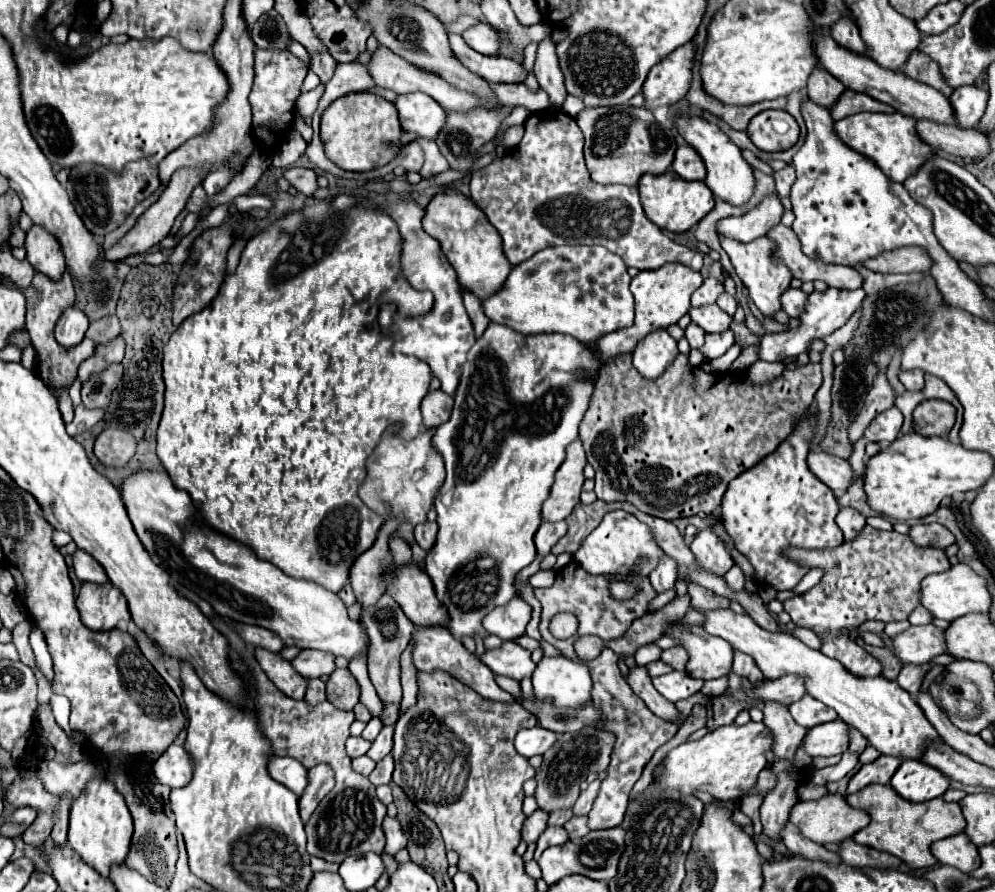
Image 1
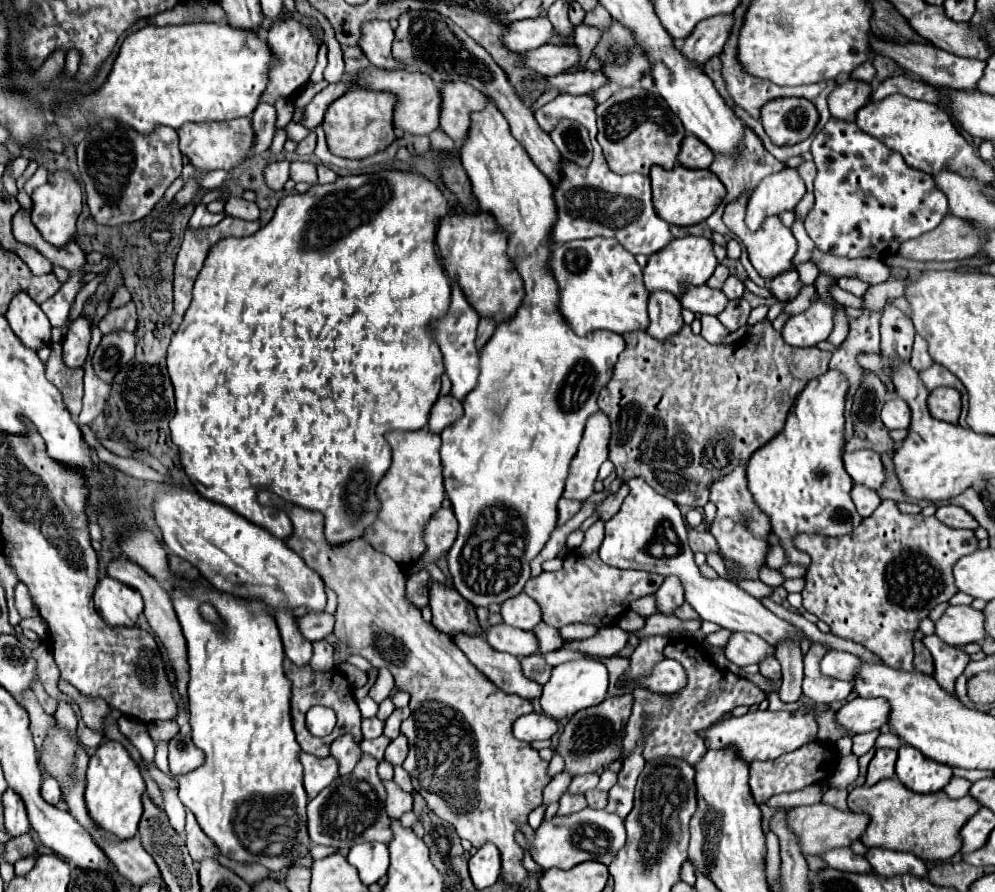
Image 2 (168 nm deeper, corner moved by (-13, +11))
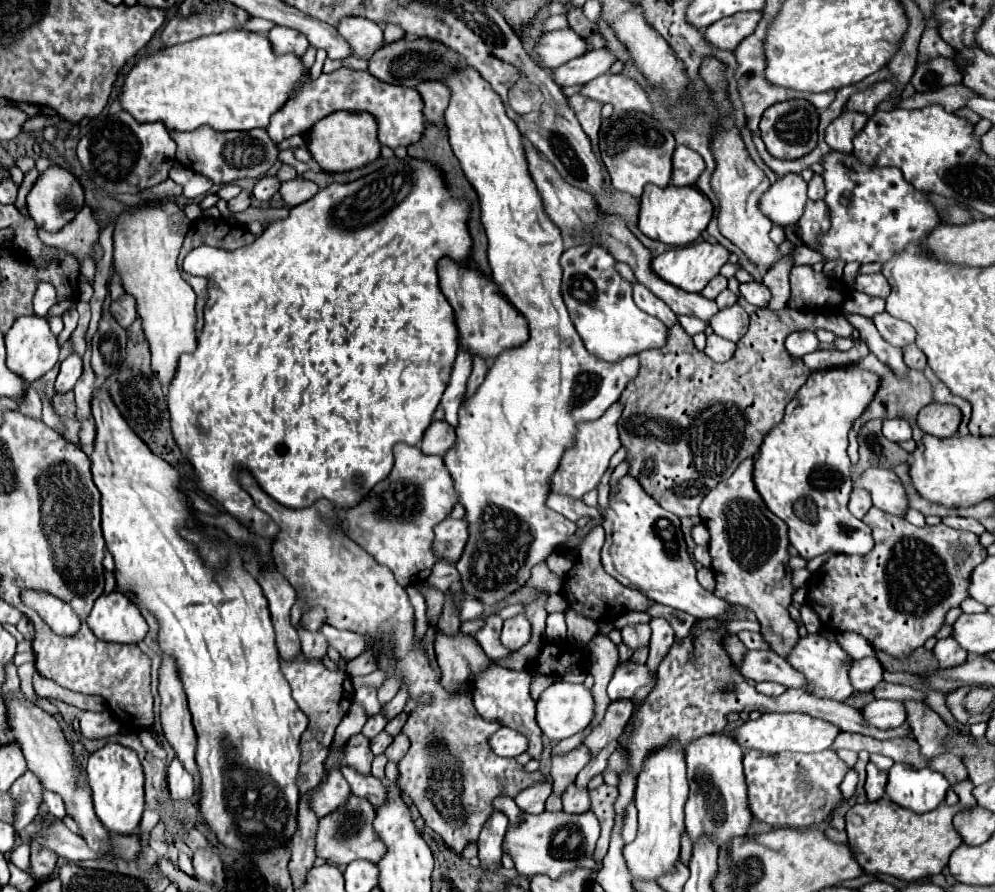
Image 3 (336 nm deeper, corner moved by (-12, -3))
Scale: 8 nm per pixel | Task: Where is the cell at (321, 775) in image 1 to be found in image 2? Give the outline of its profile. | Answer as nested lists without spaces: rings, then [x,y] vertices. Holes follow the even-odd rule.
[[[343,735],[333,741],[331,745],[331,757],[337,759],[339,763],[339,775],[347,775],[353,771],[355,763],[359,761],[359,745],[353,741],[351,735]]]

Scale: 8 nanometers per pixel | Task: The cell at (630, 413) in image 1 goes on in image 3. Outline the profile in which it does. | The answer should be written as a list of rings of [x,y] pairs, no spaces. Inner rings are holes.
[[[762,307],[750,315],[750,327],[738,341],[734,357],[726,363],[716,363],[710,361],[704,351],[698,351],[692,337],[682,329],[680,323],[676,323],[670,329],[666,347],[642,351],[642,355],[638,355],[642,371],[634,381],[626,385],[626,391],[620,397],[624,403],[624,413],[618,421],[618,433],[622,445],[628,449],[626,459],[630,463],[630,475],[634,475],[646,493],[650,493],[666,511],[678,517],[698,515],[700,501],[710,489],[716,487],[718,479],[726,479],[730,473],[734,473],[742,459],[754,457],[758,453],[766,433],[778,425],[778,421],[782,421],[786,405],[812,373],[802,359],[796,359],[786,351],[786,335],[792,331],[815,332],[818,329],[831,331],[844,338],[852,334],[852,327],[846,317],[834,311],[800,313],[790,307],[780,311]]]

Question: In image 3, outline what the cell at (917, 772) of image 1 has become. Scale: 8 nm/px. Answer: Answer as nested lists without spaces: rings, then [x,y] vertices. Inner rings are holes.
[[[894,763],[888,771],[886,795],[900,807],[914,813],[928,813],[936,809],[948,791],[946,777],[932,769],[914,769]]]

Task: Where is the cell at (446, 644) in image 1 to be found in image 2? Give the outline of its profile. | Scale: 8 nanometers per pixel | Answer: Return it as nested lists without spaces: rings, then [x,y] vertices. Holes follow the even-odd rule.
[[[457,633],[453,635],[453,643],[501,691],[515,693],[525,699],[535,699],[541,695],[541,685],[523,675],[519,659],[511,657],[509,653],[495,651],[491,645],[487,645],[485,637]]]

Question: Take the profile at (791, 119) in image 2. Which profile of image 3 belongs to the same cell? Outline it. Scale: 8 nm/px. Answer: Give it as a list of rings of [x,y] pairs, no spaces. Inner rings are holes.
[[[788,99],[768,107],[760,121],[760,135],[768,153],[776,159],[798,159],[810,153],[818,143],[818,111],[806,99]]]

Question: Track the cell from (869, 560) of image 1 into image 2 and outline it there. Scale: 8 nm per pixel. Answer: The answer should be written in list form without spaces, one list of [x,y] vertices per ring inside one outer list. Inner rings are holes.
[[[883,501],[871,517],[863,519],[857,529],[843,537],[799,533],[795,535],[793,545],[811,557],[805,575],[805,589],[801,591],[803,607],[825,621],[833,635],[863,645],[895,669],[913,669],[911,643],[917,623],[925,619],[935,605],[949,601],[957,593],[951,569],[959,557],[977,549],[977,539],[969,529],[951,529],[935,517],[903,515],[895,501]]]

